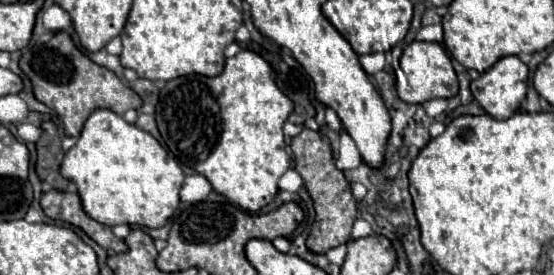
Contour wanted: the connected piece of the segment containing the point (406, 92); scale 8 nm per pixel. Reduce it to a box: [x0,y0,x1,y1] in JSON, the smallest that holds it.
[395,42,459,104]

